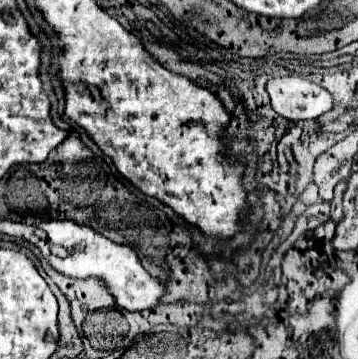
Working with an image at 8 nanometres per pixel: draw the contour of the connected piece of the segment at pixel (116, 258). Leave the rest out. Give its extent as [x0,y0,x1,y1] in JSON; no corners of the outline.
[22,220,166,312]

